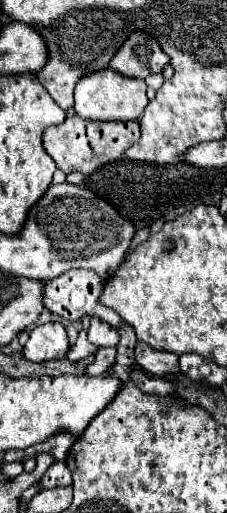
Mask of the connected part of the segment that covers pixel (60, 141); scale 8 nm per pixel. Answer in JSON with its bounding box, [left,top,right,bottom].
[43,116,141,174]

